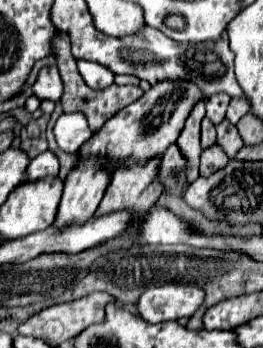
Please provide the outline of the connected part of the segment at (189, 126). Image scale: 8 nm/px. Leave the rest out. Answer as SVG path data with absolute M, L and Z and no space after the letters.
M200 99L192 107L192 111L190 111L186 123L184 123L184 129L182 129L182 133L176 141L180 151L188 159L188 181L190 183L198 177L198 159L200 159L200 153L202 153L202 147L200 147L200 121L204 117L204 103L206 103L206 99Z

